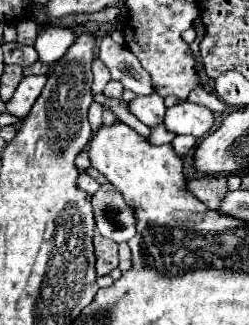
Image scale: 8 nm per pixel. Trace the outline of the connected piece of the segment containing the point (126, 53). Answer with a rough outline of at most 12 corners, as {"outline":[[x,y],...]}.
{"outline":[[109,35],[99,59],[135,95],[153,93],[139,59]]}

